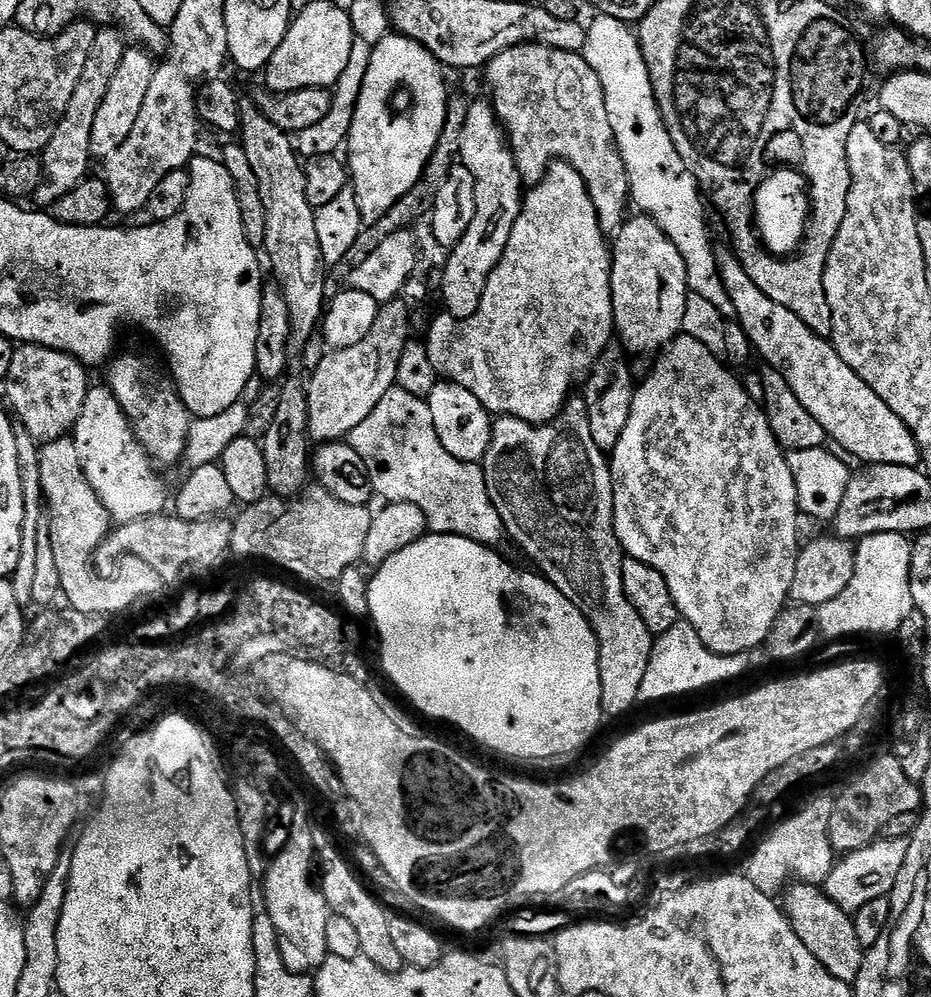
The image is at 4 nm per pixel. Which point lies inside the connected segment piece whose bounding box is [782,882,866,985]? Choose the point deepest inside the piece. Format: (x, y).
(828, 932)

